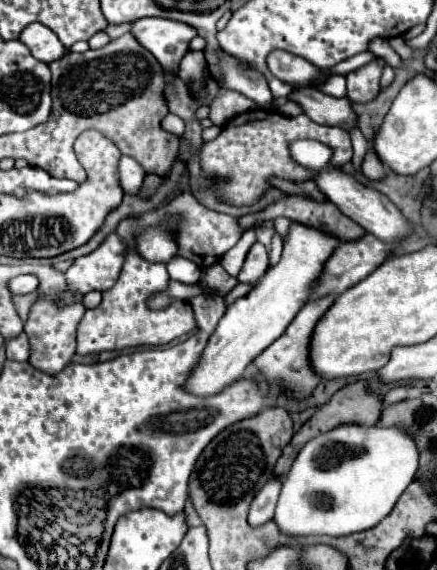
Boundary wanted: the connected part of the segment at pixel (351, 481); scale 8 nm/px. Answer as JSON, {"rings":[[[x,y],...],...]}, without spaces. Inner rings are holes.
{"rings":[[[344,424],[332,428],[312,438],[312,442],[306,442],[306,446],[298,452],[292,468],[282,480],[282,492],[278,498],[274,520],[280,526],[280,530],[290,536],[348,536],[354,532],[364,532],[368,528],[374,528],[392,512],[400,494],[416,478],[416,472],[418,450],[414,438],[406,430],[398,426],[384,428],[378,424]]]}

